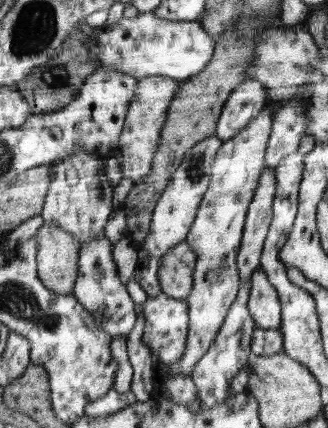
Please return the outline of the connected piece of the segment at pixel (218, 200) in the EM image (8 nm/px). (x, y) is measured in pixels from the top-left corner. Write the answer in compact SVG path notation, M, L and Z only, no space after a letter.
M268 102L258 113L256 118L249 120L249 123L235 134L230 140L223 142L222 148L216 154L215 163L211 169L212 190L208 190L208 198L204 198L199 206L199 213L196 214L195 223L187 235L187 243L191 246L196 255L194 274L192 280L194 289L191 295L186 298L189 304L189 329L186 339L186 350L181 360L174 364L166 365L166 376L174 373L185 375L192 374L196 364L202 360L204 354L208 353L215 338L219 334L227 314L230 312L231 305L239 295L242 288L242 280L238 267L238 252L242 246L243 232L246 228L247 212L255 191L259 187L260 177L263 169L266 168L267 146L270 142L271 129L274 128L275 108Z

